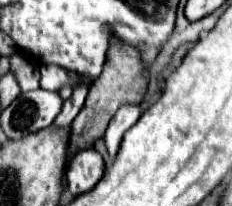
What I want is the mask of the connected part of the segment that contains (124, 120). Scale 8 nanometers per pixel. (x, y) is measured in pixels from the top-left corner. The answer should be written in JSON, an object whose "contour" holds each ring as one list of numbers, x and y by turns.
{"contour":[[128,103,128,105,124,105,116,111,116,115,112,117,112,121,106,129,106,135,104,135,110,157,114,157,118,153,122,135,140,119,140,115,142,115,142,109,140,109,138,103]]}

